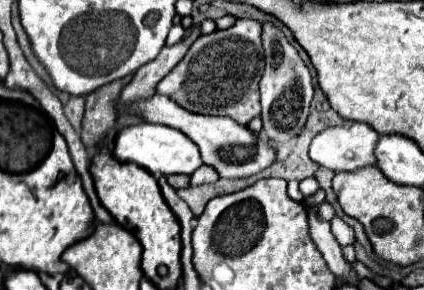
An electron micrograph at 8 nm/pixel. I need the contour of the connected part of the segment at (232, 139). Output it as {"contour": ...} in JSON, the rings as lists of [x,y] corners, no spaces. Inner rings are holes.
{"contour":[[[152,96],[152,100],[142,100],[140,104],[132,106],[132,112],[138,112],[144,116],[146,122],[166,124],[170,128],[176,128],[184,132],[188,138],[192,138],[202,154],[204,164],[214,166],[216,172],[220,172],[222,178],[248,178],[252,174],[262,172],[270,164],[276,162],[276,148],[272,148],[270,142],[264,142],[258,134],[254,134],[248,126],[238,124],[236,120],[228,116],[204,116],[204,114],[192,114],[184,108],[180,108],[176,102],[168,100],[166,96]]]}

